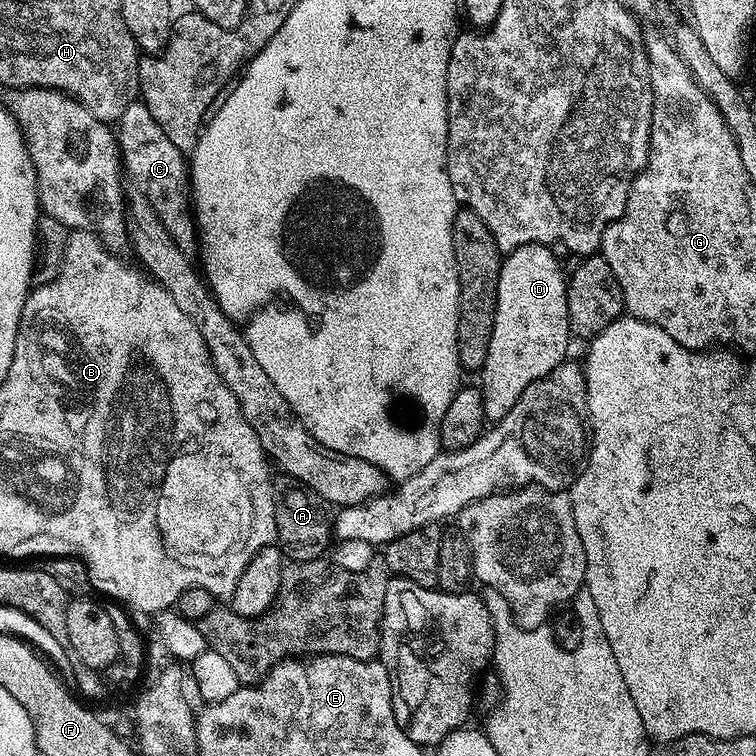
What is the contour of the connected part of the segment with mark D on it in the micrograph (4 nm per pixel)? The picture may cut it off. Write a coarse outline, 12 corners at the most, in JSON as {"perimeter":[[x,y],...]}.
{"perimeter":[[547,244],[500,265],[484,415],[565,363],[568,281]]}

